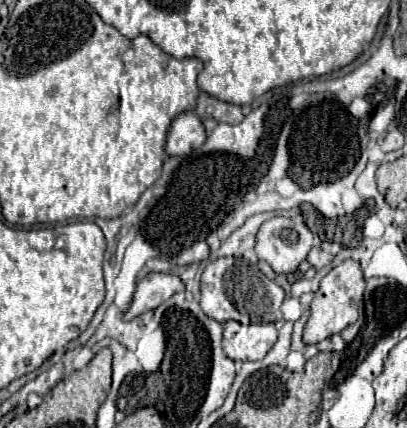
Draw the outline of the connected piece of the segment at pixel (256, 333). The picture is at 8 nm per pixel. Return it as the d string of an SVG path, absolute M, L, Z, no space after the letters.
M225 322L223 324L223 350L231 360L247 362L247 360L261 360L277 340L277 326L271 324L249 324L243 326L239 322Z

